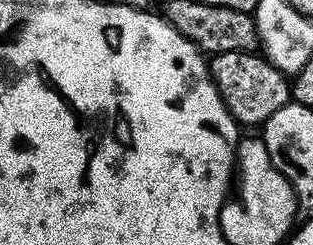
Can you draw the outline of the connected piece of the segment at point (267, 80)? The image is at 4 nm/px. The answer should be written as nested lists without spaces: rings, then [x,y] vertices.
[[[257,51],[220,52],[211,55],[208,63],[210,66],[210,77],[213,78],[214,85],[218,88],[220,98],[224,102],[226,109],[232,114],[234,121],[239,125],[255,124],[255,126],[261,126],[265,124],[268,118],[272,118],[272,114],[276,114],[276,110],[280,110],[285,104],[291,103],[291,81],[280,70],[276,70],[276,66],[272,66],[272,62],[268,62],[266,57]]]

